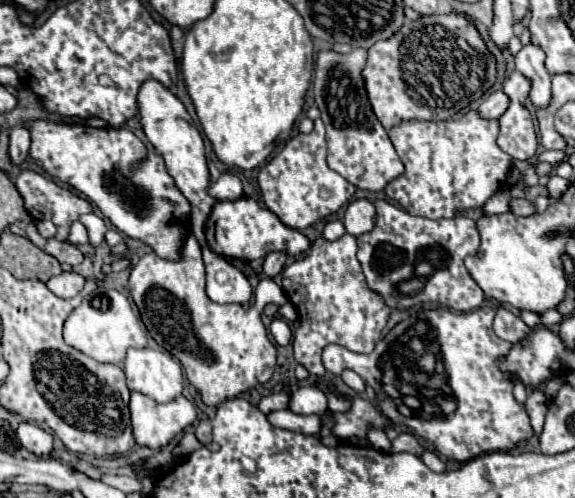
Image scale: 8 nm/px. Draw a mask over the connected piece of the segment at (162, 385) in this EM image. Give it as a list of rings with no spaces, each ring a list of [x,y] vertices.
[[[130,348],[124,360],[128,388],[156,402],[172,402],[182,394],[184,378],[178,360],[152,348]]]

